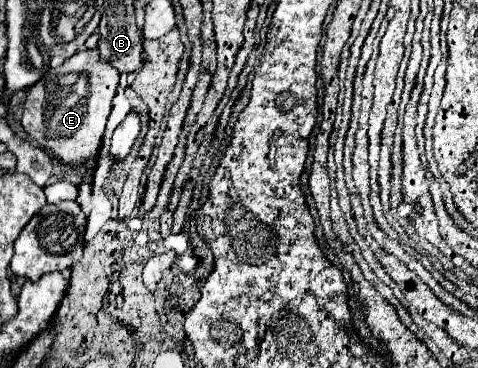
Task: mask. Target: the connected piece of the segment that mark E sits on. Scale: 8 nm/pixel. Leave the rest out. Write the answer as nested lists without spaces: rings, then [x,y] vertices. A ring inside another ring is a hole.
[[[98,48],[80,50],[62,66],[48,70],[46,76],[28,90],[22,126],[30,138],[40,142],[52,158],[64,162],[68,170],[80,168],[86,160],[96,156],[102,146],[116,88],[118,70],[108,66],[108,62],[100,62]]]

